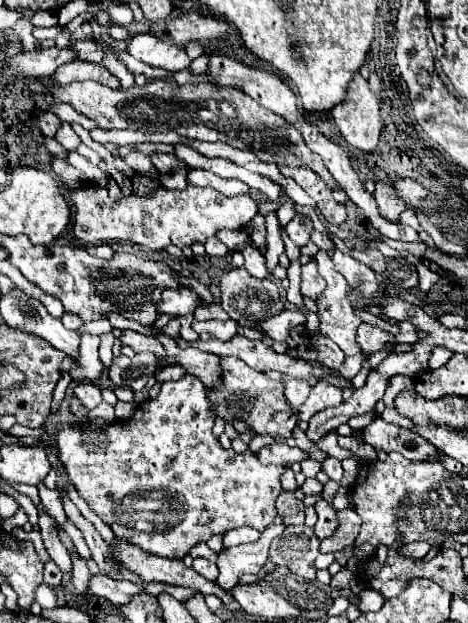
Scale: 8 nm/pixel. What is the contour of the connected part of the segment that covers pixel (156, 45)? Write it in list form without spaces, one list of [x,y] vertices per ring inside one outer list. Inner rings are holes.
[[[152,34],[132,36],[132,40],[128,42],[128,52],[134,58],[138,58],[138,60],[150,64],[150,66],[164,68],[164,70],[170,70],[170,72],[184,70],[192,62],[184,48],[174,46],[170,42],[164,42],[156,36],[152,36]]]

